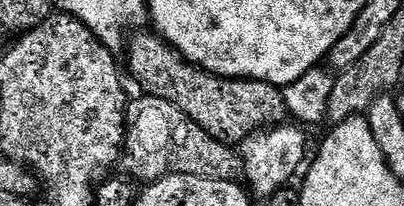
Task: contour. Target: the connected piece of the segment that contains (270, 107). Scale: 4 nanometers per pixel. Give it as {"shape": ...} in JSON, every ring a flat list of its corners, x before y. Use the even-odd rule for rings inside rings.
{"shape":[[153,32,137,34,127,44,129,72,146,97,168,100,214,139,238,146,259,129,282,125,288,117,282,91,268,82,223,78,192,66]]}

